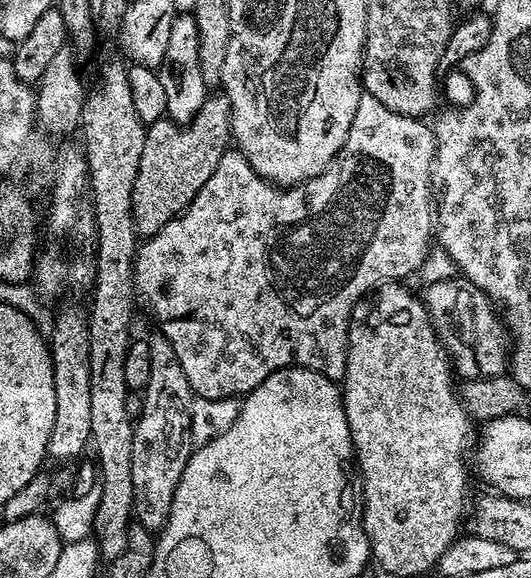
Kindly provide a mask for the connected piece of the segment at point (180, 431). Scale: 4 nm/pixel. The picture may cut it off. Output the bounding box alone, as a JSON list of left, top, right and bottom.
[131,330,194,532]

